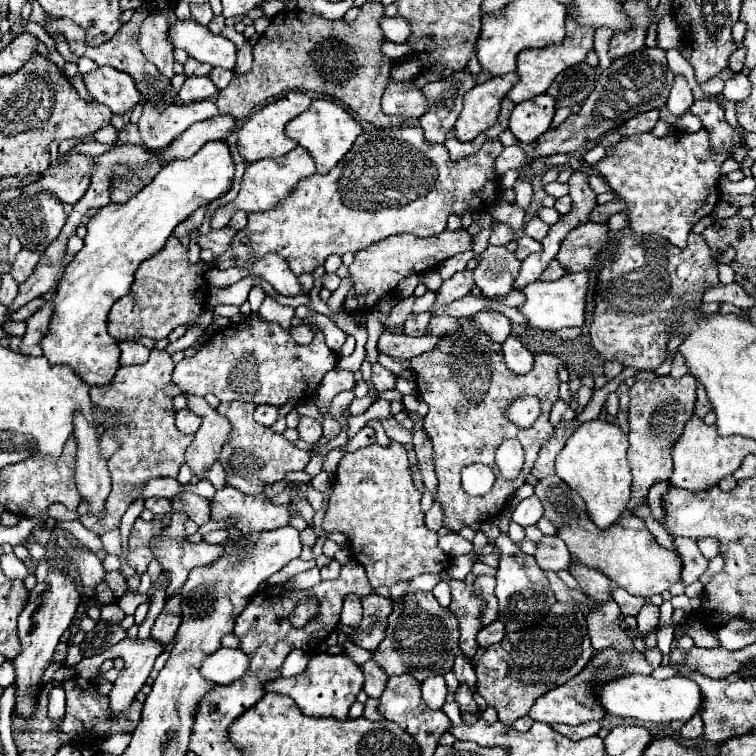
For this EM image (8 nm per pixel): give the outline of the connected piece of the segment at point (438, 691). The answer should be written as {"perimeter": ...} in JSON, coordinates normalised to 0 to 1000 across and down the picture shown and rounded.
{"perimeter":[[[574,890],[569,893],[561,903],[558,903],[558,922],[563,927],[563,933],[569,938],[582,938],[587,933],[587,925],[590,925],[590,903],[587,903],[587,896],[582,890]]]}

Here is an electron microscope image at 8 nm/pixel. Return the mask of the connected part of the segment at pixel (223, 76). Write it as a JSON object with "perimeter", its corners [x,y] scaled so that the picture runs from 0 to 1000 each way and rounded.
{"perimeter":[[[286,89],[286,91],[280,91],[280,94],[278,94],[278,104],[283,107],[283,112],[286,112],[288,118],[302,115],[302,110],[307,107],[307,102],[310,102],[310,94],[304,94],[304,91]]]}

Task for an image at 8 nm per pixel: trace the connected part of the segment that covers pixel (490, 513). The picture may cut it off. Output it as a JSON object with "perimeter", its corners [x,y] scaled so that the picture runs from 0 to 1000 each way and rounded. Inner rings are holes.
{"perimeter":[[[611,422],[611,438],[606,443],[585,446],[585,451],[571,464],[542,475],[542,488],[548,491],[553,520],[569,538],[566,549],[561,552],[561,570],[574,589],[574,623],[579,631],[574,663],[582,665],[585,679],[590,671],[585,697],[606,705],[616,694],[638,692],[656,684],[661,679],[661,665],[672,663],[672,657],[696,639],[717,583],[722,583],[722,578],[728,578],[733,567],[728,560],[728,541],[733,530],[738,530],[741,501],[735,496],[735,488],[741,483],[741,475],[725,467],[714,467],[706,470],[706,488],[701,493],[677,493],[667,483],[664,459],[648,451],[643,440],[638,440],[632,433],[627,433],[622,422]],[[690,522],[709,522],[717,533],[717,549],[701,567],[685,567],[667,552],[669,536]],[[672,578],[685,581],[693,591],[690,626],[683,636],[667,634],[659,618],[653,618],[653,599],[659,589]],[[619,612],[648,615],[656,626],[653,644],[638,657],[619,655],[608,642],[608,623]]]}

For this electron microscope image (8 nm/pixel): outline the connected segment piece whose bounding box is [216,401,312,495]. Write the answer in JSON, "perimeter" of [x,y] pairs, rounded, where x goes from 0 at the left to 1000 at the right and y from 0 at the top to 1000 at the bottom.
{"perimeter":[[[304,530],[304,533],[291,533],[286,541],[291,549],[296,549],[307,570],[302,575],[302,583],[294,591],[294,599],[288,604],[288,612],[299,623],[299,639],[320,649],[323,655],[341,655],[347,652],[354,642],[362,642],[368,636],[376,636],[384,623],[399,623],[407,610],[410,610],[410,597],[394,594],[386,583],[376,581],[376,575],[360,570],[357,565],[349,565],[339,560],[336,533],[320,533],[320,530]]]}

